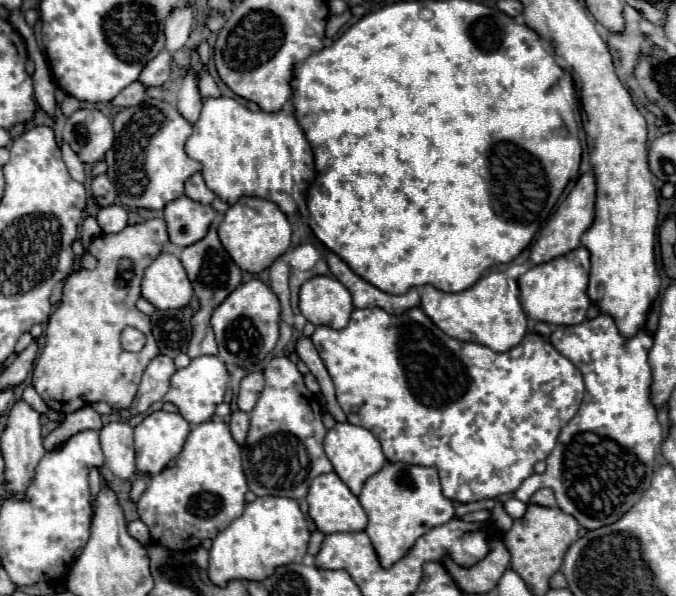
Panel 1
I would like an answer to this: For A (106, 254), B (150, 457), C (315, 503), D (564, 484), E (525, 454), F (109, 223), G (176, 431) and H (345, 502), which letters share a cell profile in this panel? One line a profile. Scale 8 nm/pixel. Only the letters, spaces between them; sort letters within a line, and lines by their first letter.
A
B G
C H
D
E
F

